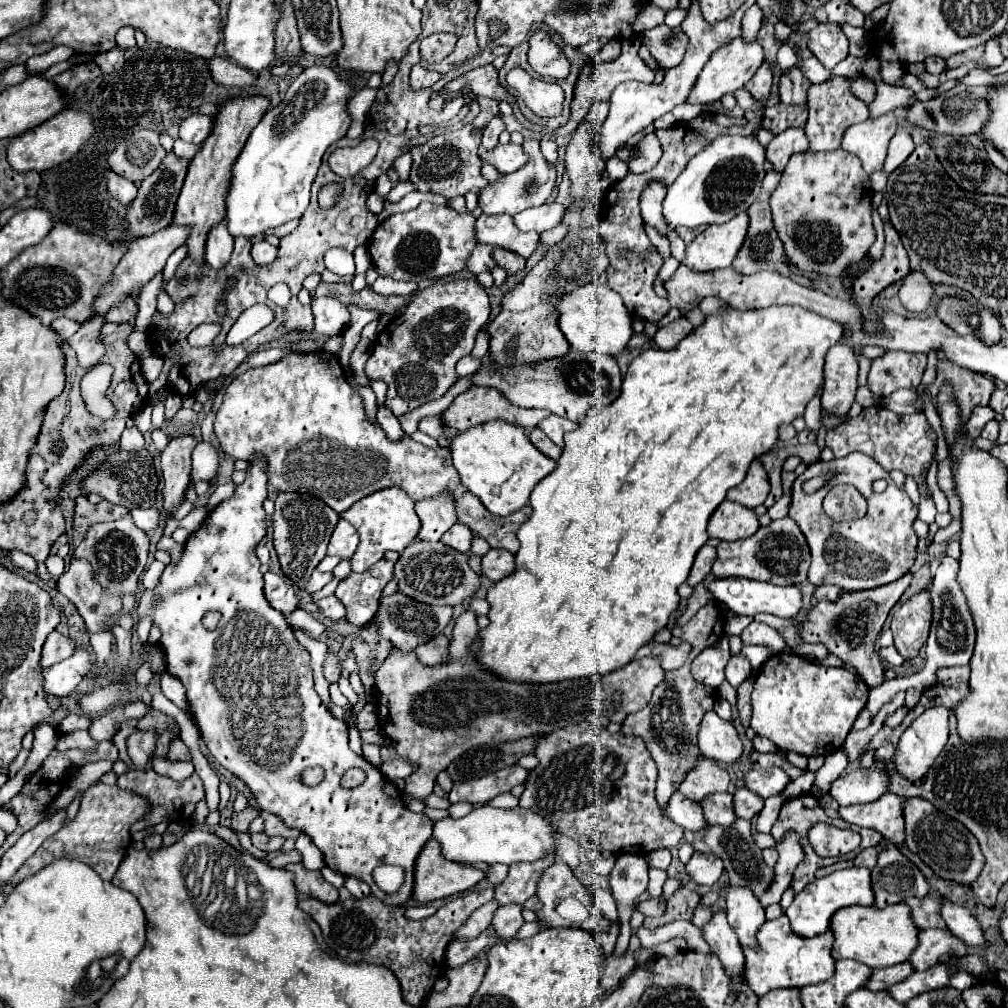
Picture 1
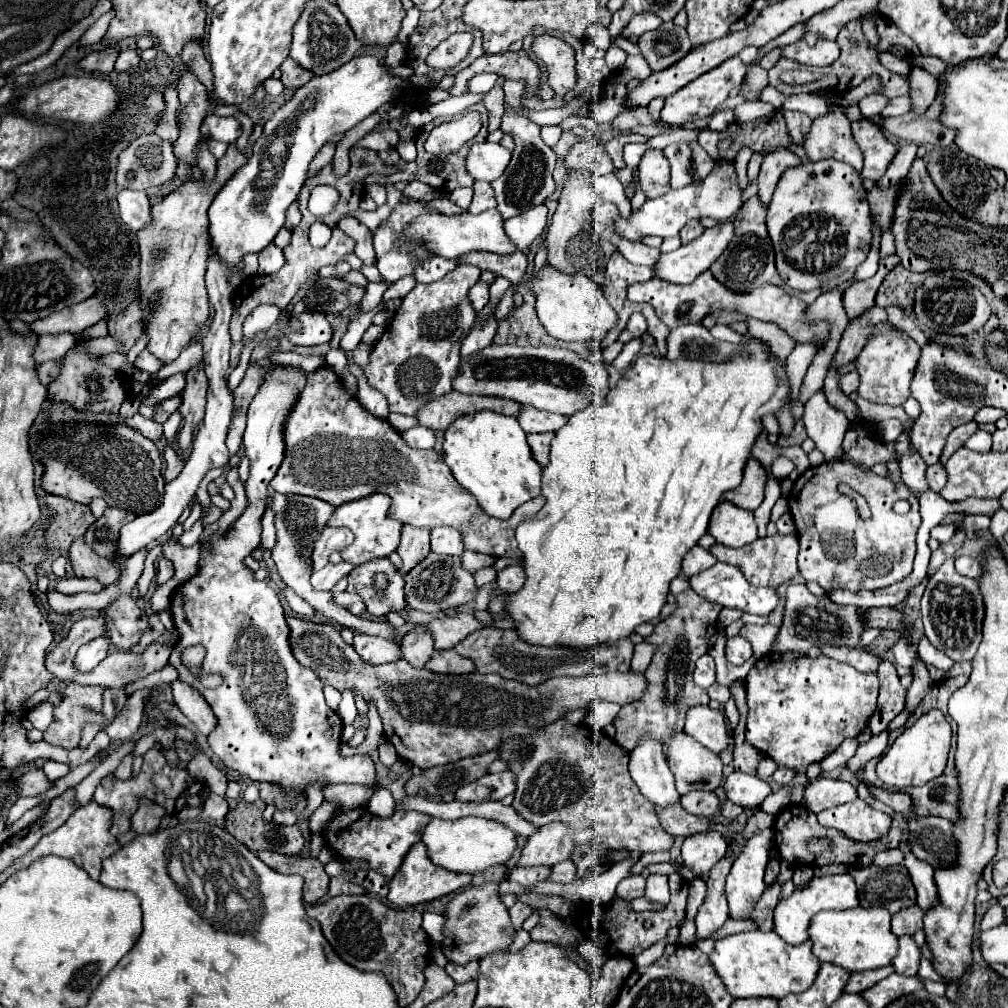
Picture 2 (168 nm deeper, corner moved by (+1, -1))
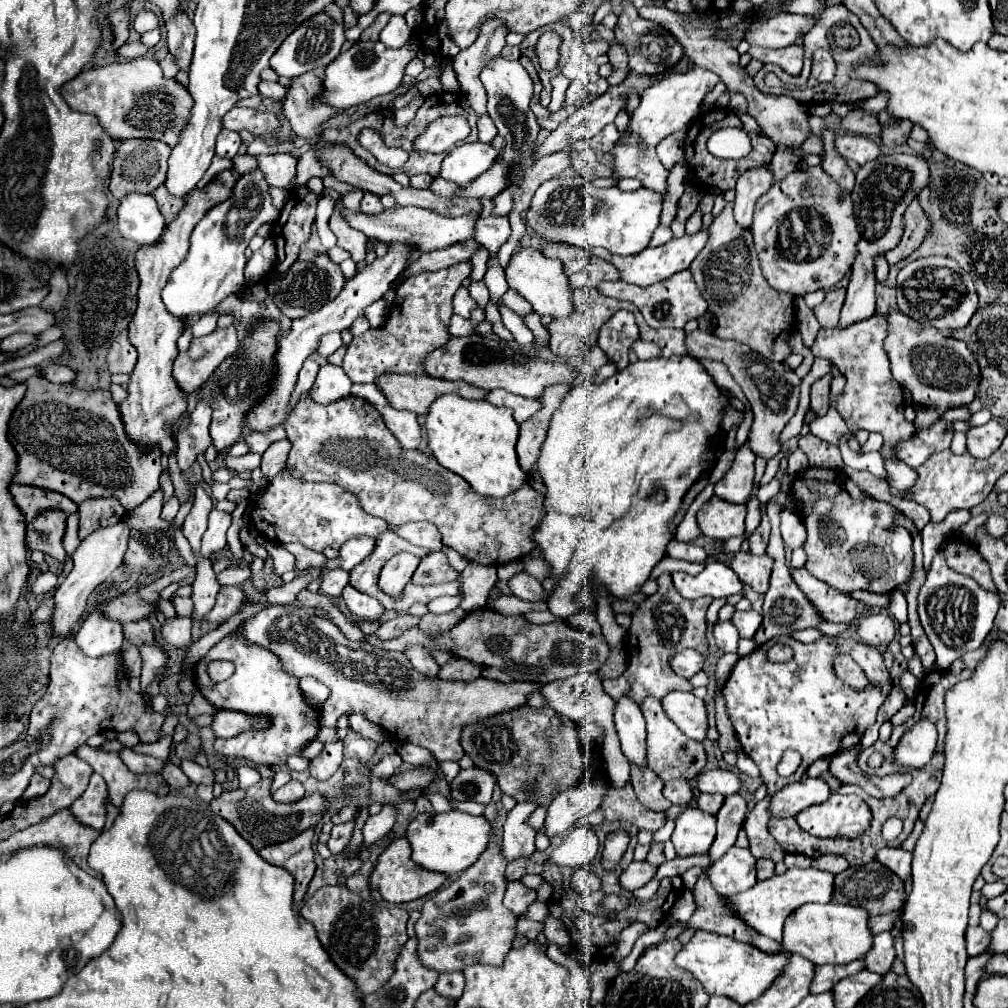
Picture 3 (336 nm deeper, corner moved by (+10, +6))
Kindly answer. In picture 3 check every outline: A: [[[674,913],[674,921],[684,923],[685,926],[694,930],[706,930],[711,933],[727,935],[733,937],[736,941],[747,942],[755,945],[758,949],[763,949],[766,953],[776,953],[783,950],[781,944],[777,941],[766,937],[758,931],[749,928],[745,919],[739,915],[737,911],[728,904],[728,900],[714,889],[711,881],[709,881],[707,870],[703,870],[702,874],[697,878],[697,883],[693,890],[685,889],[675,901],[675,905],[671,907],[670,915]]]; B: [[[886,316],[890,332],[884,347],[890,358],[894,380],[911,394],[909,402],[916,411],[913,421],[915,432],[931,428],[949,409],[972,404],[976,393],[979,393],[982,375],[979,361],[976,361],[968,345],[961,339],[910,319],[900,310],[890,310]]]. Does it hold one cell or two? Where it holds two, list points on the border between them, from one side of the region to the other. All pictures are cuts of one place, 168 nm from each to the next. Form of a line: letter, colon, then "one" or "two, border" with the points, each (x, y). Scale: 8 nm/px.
A: two, border (693, 890), (695, 910), (684, 923)
B: one

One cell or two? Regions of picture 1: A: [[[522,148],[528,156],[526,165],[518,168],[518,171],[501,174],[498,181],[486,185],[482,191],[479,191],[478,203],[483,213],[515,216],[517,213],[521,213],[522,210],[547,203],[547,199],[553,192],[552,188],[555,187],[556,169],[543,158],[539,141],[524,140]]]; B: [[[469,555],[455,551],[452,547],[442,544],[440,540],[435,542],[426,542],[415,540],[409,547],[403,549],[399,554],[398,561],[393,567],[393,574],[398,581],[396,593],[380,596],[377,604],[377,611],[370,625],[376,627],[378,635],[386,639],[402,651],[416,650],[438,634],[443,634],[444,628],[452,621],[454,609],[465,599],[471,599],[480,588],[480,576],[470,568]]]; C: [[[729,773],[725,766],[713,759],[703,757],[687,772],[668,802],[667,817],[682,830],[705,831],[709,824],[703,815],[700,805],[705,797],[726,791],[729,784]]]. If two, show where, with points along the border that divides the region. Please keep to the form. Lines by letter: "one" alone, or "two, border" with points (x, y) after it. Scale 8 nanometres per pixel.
A: one
B: two, border (399, 591), (428, 604), (449, 604), (452, 607)
C: two, border (678, 792), (689, 798), (699, 803)

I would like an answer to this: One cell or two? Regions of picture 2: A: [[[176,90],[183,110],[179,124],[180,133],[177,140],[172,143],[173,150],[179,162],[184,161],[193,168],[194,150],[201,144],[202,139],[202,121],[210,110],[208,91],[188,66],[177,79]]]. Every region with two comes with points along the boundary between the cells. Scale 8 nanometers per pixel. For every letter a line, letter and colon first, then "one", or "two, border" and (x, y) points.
A: one

